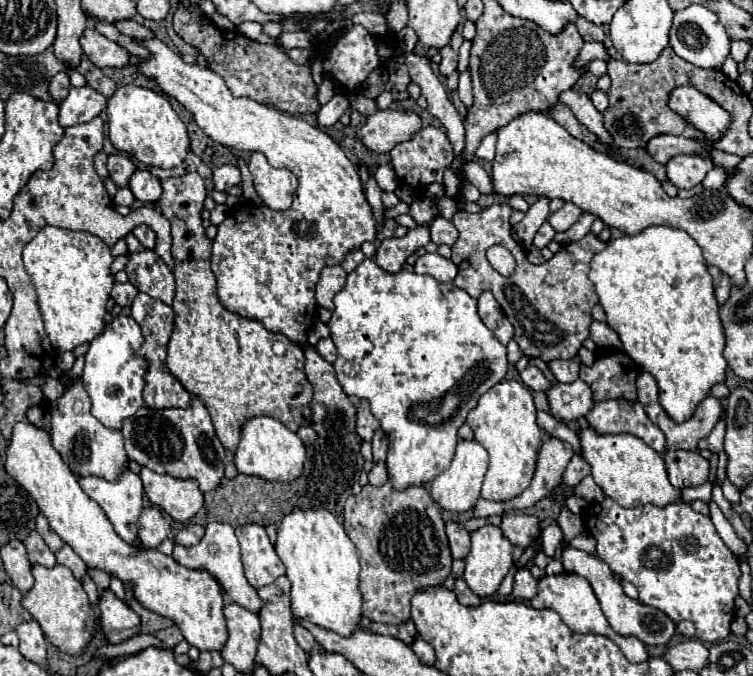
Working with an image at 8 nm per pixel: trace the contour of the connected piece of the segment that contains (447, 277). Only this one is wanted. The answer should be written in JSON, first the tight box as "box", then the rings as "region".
{"box":[415,253,457,283],"region":[[[425,253],[423,257],[417,259],[415,273],[431,275],[441,283],[451,283],[457,275],[457,267],[451,259],[445,259],[439,253]]]}

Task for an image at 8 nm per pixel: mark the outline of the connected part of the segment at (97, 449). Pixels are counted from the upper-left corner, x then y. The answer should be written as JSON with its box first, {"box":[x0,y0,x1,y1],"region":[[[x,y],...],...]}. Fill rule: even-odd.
{"box":[51,379,129,481],"region":[[[75,379],[67,391],[51,405],[51,443],[75,477],[95,475],[107,481],[115,481],[129,463],[123,449],[121,431],[105,427],[91,415],[91,399],[83,389],[81,379]]]}

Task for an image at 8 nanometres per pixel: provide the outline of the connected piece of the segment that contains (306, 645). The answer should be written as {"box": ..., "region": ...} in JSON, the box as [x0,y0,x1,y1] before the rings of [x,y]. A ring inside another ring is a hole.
{"box":[295,625,315,653],"region":[[[295,625],[295,639],[297,639],[299,647],[301,647],[305,653],[309,653],[309,651],[313,649],[313,645],[315,645],[313,635],[311,635],[305,627],[301,627],[301,625]]]}

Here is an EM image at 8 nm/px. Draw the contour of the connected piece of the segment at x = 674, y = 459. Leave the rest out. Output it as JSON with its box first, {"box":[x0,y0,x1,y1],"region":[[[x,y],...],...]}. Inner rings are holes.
{"box":[663,451,709,489],"region":[[[667,451],[663,459],[669,481],[677,489],[697,487],[709,479],[709,461],[699,451]]]}

